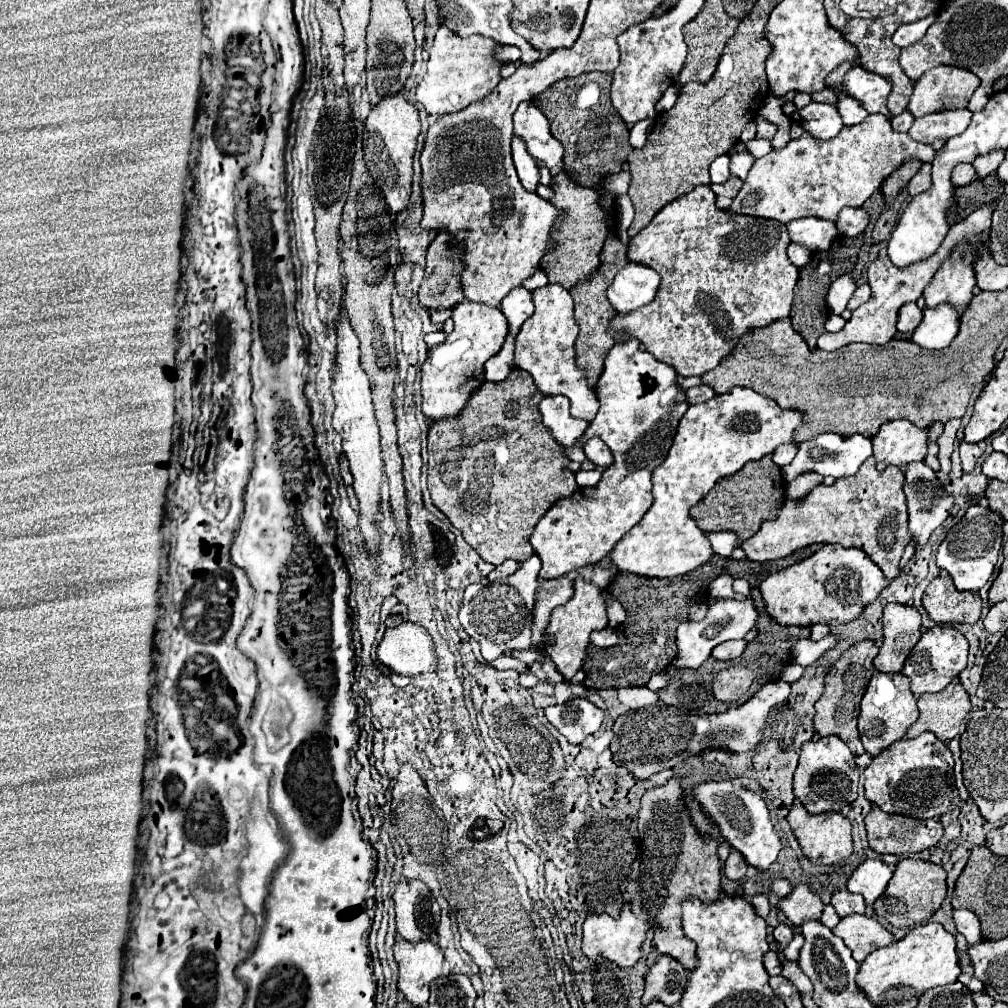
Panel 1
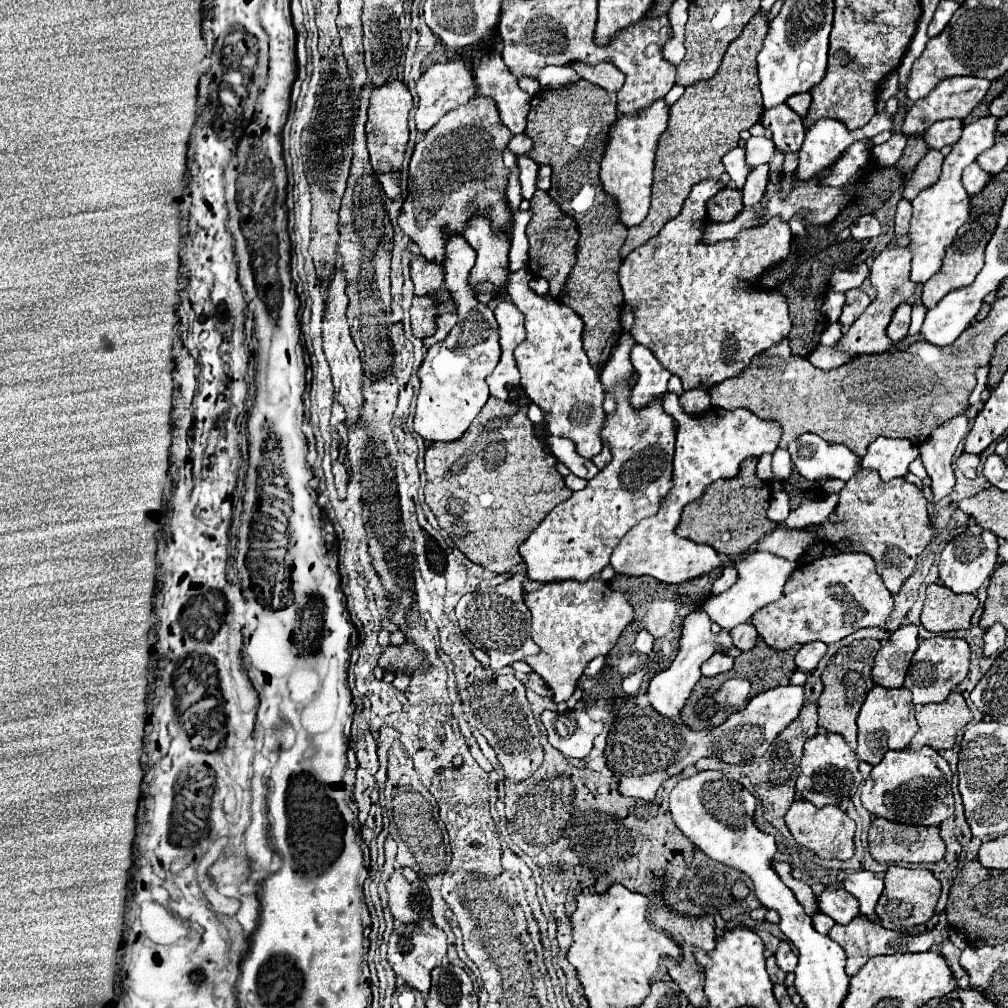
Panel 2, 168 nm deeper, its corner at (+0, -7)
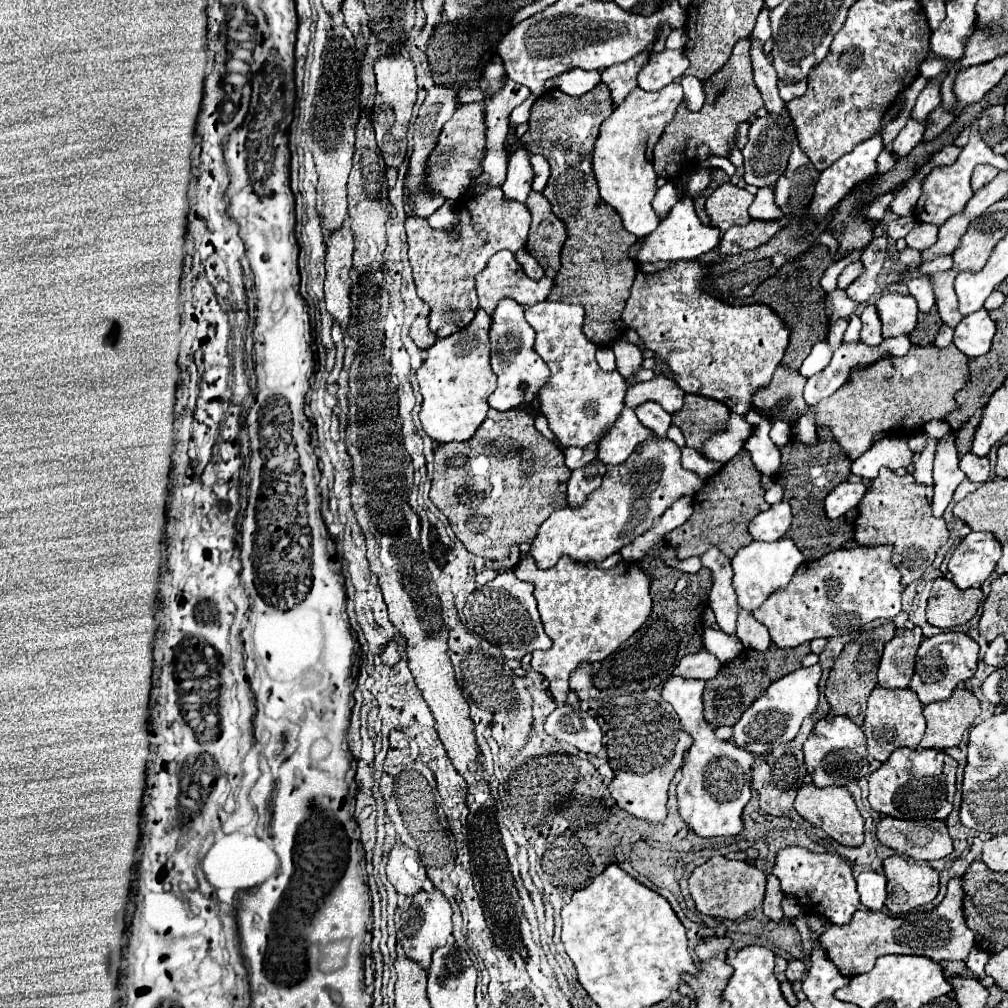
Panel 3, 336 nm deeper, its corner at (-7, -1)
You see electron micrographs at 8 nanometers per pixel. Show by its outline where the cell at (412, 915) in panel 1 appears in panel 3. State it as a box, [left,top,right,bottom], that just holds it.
[386,845,426,897]

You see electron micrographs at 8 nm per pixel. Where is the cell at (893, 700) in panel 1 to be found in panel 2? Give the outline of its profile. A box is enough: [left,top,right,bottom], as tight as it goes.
[857,685,919,765]

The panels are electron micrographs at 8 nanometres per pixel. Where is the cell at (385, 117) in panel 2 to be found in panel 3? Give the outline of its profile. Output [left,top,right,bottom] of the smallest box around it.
[372,55,416,169]

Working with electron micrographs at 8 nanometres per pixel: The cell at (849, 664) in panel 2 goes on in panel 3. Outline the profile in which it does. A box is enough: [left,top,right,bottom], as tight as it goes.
[824,623,896,725]

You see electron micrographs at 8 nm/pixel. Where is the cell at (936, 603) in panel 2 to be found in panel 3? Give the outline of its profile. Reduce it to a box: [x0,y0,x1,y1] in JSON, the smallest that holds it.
[928,579,982,629]

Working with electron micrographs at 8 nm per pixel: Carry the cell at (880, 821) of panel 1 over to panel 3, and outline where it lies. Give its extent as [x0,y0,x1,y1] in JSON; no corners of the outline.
[876,817,952,861]

